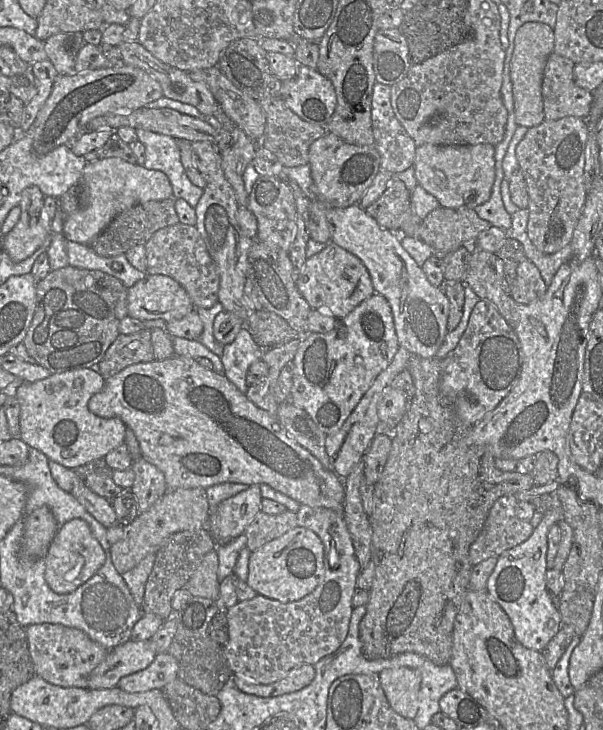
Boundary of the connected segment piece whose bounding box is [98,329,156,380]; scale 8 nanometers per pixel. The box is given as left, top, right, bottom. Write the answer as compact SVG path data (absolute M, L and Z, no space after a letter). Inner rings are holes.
M144 329L129 335L120 333L98 367L106 380L130 365L152 362L155 359L151 330Z

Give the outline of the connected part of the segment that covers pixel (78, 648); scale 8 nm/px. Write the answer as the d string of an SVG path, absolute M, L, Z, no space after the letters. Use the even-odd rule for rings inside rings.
M62 624L29 625L25 627L25 634L35 674L50 684L64 688L87 688L91 672L109 651L82 630Z

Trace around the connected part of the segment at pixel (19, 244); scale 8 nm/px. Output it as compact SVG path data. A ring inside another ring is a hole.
M29 186L22 191L20 202L21 216L16 226L6 235L2 236L3 250L8 253L11 260L19 263L30 257L43 244L51 243L51 219L45 209L45 196L37 186Z

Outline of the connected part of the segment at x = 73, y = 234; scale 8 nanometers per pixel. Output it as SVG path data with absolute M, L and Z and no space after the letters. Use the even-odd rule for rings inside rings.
M115 157L88 162L82 172L80 185L81 206L66 218L63 234L69 241L88 246L121 212L138 203L165 200L173 196L171 183L164 172Z

